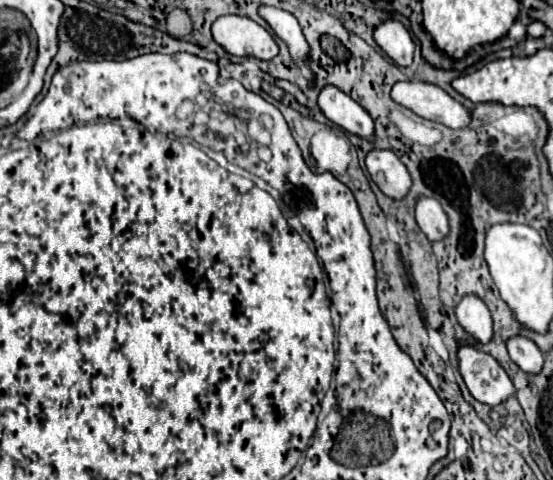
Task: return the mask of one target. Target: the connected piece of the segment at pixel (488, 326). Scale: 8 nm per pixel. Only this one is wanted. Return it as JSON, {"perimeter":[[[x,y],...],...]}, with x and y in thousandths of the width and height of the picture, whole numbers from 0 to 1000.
{"perimeter":[[[843,615],[825,640],[828,673],[850,694],[864,715],[882,715],[890,706],[890,660],[872,623],[861,615]]]}

